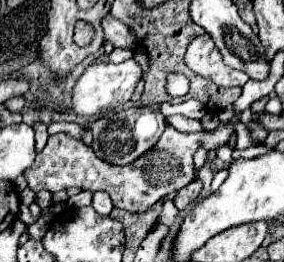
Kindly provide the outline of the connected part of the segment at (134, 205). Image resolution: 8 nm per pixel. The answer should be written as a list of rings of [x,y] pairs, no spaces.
[[[220,124],[214,134],[196,132],[196,134],[182,134],[174,128],[166,128],[156,146],[148,152],[144,152],[138,160],[134,160],[128,166],[112,166],[104,160],[100,160],[90,146],[86,146],[82,140],[70,136],[70,134],[54,134],[48,138],[48,144],[44,150],[36,156],[34,164],[24,172],[28,178],[28,186],[34,192],[48,190],[90,190],[90,192],[108,192],[114,206],[128,210],[128,212],[144,212],[150,206],[154,206],[158,200],[166,198],[168,194],[184,188],[194,180],[196,166],[192,162],[192,156],[198,150],[198,144],[204,142],[206,148],[218,148],[224,144],[230,134],[234,132],[234,124]]]

